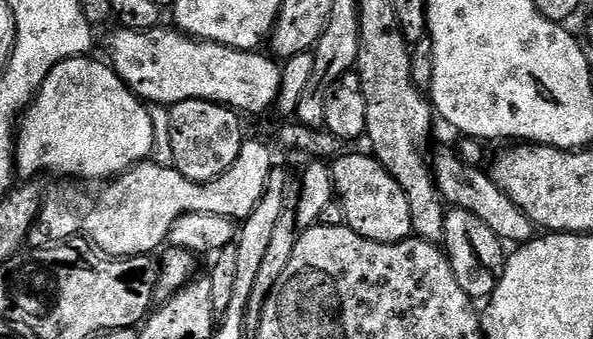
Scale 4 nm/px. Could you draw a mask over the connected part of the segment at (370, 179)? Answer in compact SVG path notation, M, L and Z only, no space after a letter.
M372 153L345 154L331 162L333 188L336 201L345 213L345 225L359 236L376 242L401 242L413 234L411 208L407 208L407 196L387 168Z

